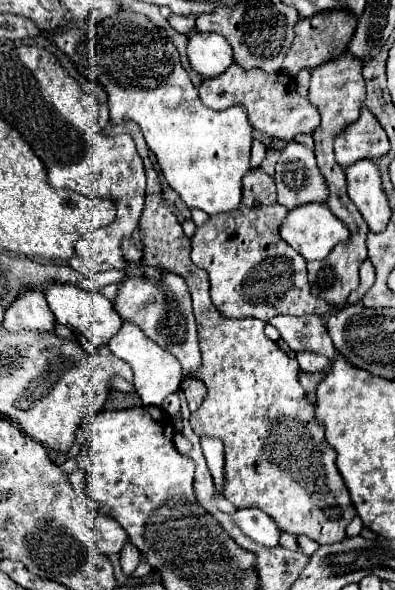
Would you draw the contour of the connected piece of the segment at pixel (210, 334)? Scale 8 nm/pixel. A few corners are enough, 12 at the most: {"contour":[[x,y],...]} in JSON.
{"contour":[[148,179],[144,263],[184,277],[208,389],[190,425],[224,441],[224,497],[286,533],[342,541],[356,511],[264,321],[226,319]]}

